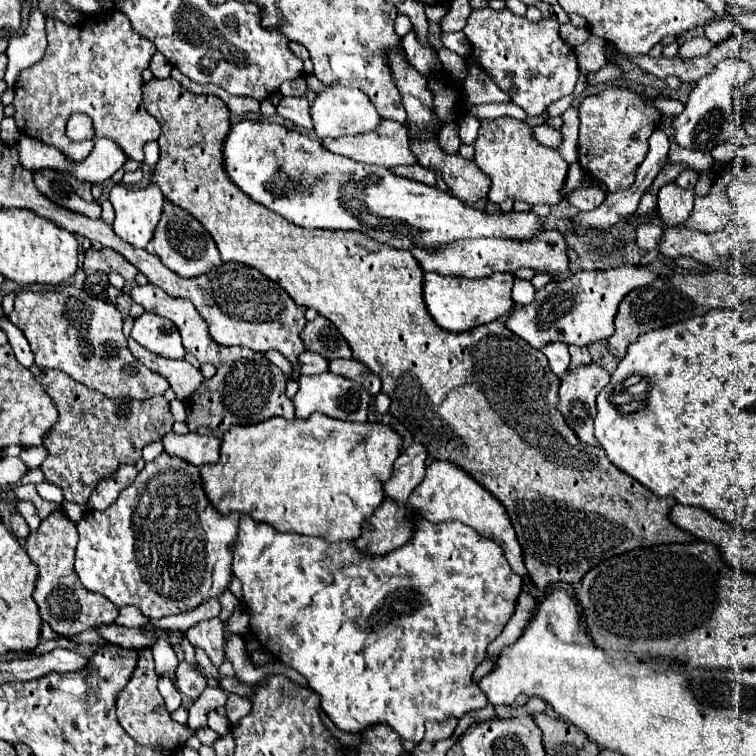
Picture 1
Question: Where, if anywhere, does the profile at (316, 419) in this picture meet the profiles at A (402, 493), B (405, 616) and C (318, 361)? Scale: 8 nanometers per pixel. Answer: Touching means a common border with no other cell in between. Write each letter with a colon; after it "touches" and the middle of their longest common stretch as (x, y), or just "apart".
A: touches (392, 474)
B: touches (294, 531)
C: apart

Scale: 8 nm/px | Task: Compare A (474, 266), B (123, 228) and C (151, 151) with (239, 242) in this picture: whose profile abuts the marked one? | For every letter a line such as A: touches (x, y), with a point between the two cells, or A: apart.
A: touches (417, 261)
B: touches (160, 190)
C: touches (159, 152)

